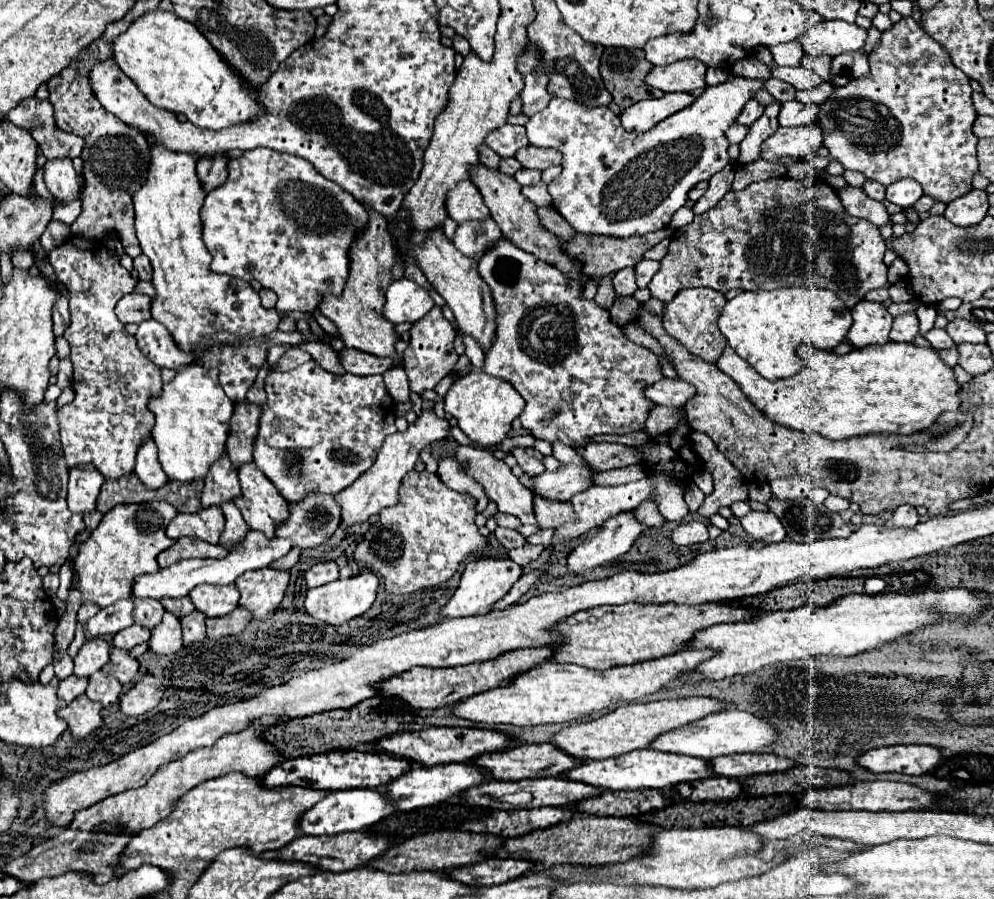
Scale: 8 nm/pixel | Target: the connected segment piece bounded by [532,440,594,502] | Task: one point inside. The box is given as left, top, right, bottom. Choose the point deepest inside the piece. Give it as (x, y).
(560, 486)

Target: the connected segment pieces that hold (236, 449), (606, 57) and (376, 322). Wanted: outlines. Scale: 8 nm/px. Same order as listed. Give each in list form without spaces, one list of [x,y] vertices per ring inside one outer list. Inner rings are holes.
[[[250,402],[236,404],[234,416],[232,416],[232,428],[228,436],[228,458],[234,470],[238,470],[246,462],[252,462],[258,418],[260,418],[258,404],[250,404]]]
[[[606,48],[602,54],[600,74],[614,102],[624,110],[644,98],[660,98],[664,92],[648,86],[644,78],[652,70],[644,50],[636,48]]]
[[[368,210],[368,214],[370,224],[350,250],[350,278],[346,282],[346,288],[338,298],[326,296],[320,304],[320,312],[334,322],[348,348],[356,348],[378,358],[390,358],[394,366],[402,366],[402,358],[396,352],[396,342],[400,340],[400,334],[396,332],[396,324],[384,318],[382,310],[386,304],[384,292],[388,290],[388,284],[404,276],[404,262],[400,262],[396,256],[388,220],[374,210]]]

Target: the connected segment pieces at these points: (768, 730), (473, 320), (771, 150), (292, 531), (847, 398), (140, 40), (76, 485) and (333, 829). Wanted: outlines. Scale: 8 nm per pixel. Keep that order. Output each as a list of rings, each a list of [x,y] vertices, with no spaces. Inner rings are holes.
[[[726,710],[720,714],[710,714],[698,722],[692,722],[688,726],[682,726],[682,730],[672,730],[662,736],[658,736],[650,748],[670,754],[686,754],[686,756],[698,756],[704,760],[712,760],[718,756],[728,754],[744,754],[744,752],[768,752],[772,742],[776,742],[778,730],[770,726],[764,718],[758,718],[750,712],[742,710]]]
[[[434,230],[428,240],[420,246],[410,246],[408,252],[420,266],[420,270],[426,274],[428,282],[436,288],[436,292],[446,300],[450,310],[454,312],[454,318],[458,322],[458,328],[474,338],[484,350],[490,350],[494,342],[494,298],[490,294],[490,288],[486,286],[486,280],[478,274],[478,262],[474,258],[464,256],[456,250],[456,246],[444,236],[442,230]]]
[[[806,124],[798,128],[778,128],[772,138],[762,144],[762,158],[776,162],[780,156],[804,158],[822,146],[822,128]]]
[[[308,494],[300,504],[290,506],[290,516],[278,526],[276,536],[290,538],[298,548],[314,548],[326,542],[340,524],[340,506],[332,496]]]
[[[888,342],[882,346],[874,344],[868,348],[854,348],[848,354],[840,356],[832,350],[824,352],[814,346],[802,344],[802,346],[798,346],[796,354],[804,360],[802,370],[790,378],[782,378],[782,380],[774,380],[774,382],[766,380],[758,372],[754,372],[754,368],[750,364],[746,364],[742,358],[738,358],[738,354],[734,354],[734,350],[730,350],[730,346],[726,346],[726,350],[722,350],[716,366],[722,372],[726,372],[730,378],[734,378],[734,382],[738,382],[738,386],[748,396],[748,400],[758,410],[762,410],[762,414],[766,418],[770,418],[772,422],[778,422],[788,428],[820,434],[830,440],[846,440],[846,438],[854,438],[854,436],[884,434],[884,432],[886,434],[890,434],[890,432],[892,434],[914,434],[914,432],[922,432],[922,430],[930,428],[944,410],[960,408],[960,400],[956,396],[960,390],[960,384],[956,382],[952,368],[948,364],[944,364],[940,360],[940,356],[930,348],[918,348],[910,342],[898,342],[898,344]]]
[[[156,8],[138,18],[126,32],[114,38],[114,60],[156,108],[174,114],[184,114],[198,128],[230,128],[242,122],[250,122],[250,118],[258,118],[258,114],[262,114],[262,106],[258,106],[260,88],[248,86],[246,78],[242,80],[240,72],[232,68],[222,58],[222,54],[218,54],[218,50],[210,46],[210,42],[200,34],[200,30],[190,22],[178,18],[174,12],[162,12],[160,8]]]
[[[82,466],[70,470],[68,482],[68,508],[74,514],[86,514],[96,510],[98,490],[102,488],[102,474],[94,466]]]
[[[356,788],[356,790],[336,790],[330,792],[318,806],[310,808],[302,816],[302,832],[308,836],[322,836],[322,834],[342,834],[342,832],[354,832],[368,826],[374,826],[382,818],[390,816],[394,812],[394,802],[386,798],[386,792],[372,790],[372,788]]]

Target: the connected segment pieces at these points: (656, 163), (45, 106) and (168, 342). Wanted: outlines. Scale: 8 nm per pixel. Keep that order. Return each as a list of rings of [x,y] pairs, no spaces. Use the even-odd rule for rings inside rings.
[[[732,76],[718,86],[708,86],[690,106],[664,118],[652,130],[644,134],[626,132],[620,118],[606,106],[586,108],[572,100],[552,98],[550,104],[534,114],[526,124],[528,142],[534,146],[550,146],[564,154],[562,174],[548,184],[553,207],[574,229],[582,234],[604,234],[604,236],[634,236],[650,234],[668,226],[672,214],[682,208],[688,200],[690,188],[702,180],[710,180],[728,162],[726,130],[736,122],[738,114],[748,100],[762,90],[766,80]]]
[[[26,98],[22,100],[10,114],[8,120],[16,126],[26,128],[32,138],[40,144],[42,154],[52,158],[78,158],[84,146],[84,140],[76,134],[60,132],[52,118],[52,106],[48,100],[38,98]]]
[[[148,318],[146,322],[138,324],[136,342],[138,342],[138,348],[142,350],[142,354],[146,354],[160,368],[176,370],[184,364],[194,362],[194,358],[202,352],[202,346],[196,346],[196,352],[178,350],[176,342],[168,334],[168,330],[154,318]]]

